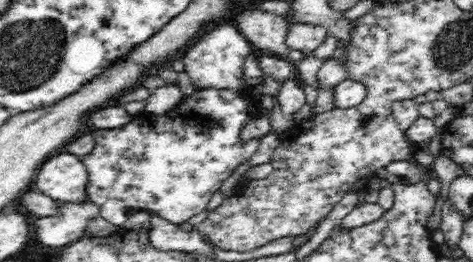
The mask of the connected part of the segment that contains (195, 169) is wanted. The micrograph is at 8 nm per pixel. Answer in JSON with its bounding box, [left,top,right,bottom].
[79,85,263,227]

